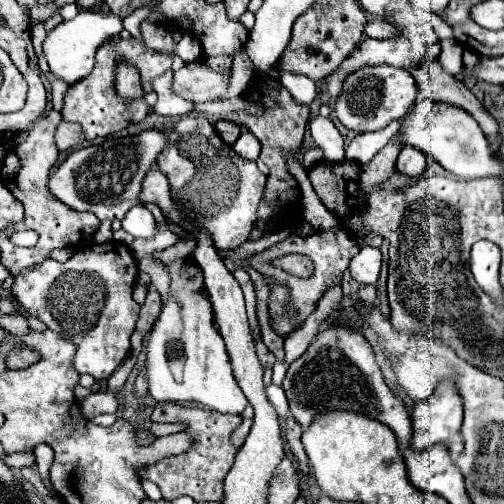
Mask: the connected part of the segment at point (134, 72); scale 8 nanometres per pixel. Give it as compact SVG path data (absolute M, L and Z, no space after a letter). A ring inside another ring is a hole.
M122 58L116 64L114 78L116 78L114 88L116 88L116 92L122 100L136 100L136 98L144 96L144 88L142 88L142 82L140 82L140 72L128 60Z

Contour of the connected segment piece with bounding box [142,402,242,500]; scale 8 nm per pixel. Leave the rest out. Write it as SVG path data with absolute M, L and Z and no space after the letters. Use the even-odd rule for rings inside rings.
M172 402L156 404L152 416L154 422L170 422L170 424L186 424L186 432L192 438L190 448L178 456L166 456L154 464L146 466L142 478L154 482L160 492L198 492L196 500L220 500L224 492L224 478L230 472L238 446L232 442L232 432L242 424L238 414L222 414L204 408L180 406Z

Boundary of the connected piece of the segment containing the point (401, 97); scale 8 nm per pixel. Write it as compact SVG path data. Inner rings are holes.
M390 64L362 66L350 76L346 76L334 112L346 128L356 132L374 132L388 126L392 120L406 116L410 106L414 106L416 102L416 94L416 80L408 70L394 68Z

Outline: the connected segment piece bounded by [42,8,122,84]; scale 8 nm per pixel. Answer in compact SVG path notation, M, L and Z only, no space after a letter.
M100 8L96 10L84 10L78 12L76 18L60 22L44 40L42 52L48 60L48 66L56 78L66 80L68 84L74 84L82 78L86 78L92 72L94 66L94 54L98 46L102 46L108 38L114 38L122 32L122 20L114 16L112 12L104 12Z

